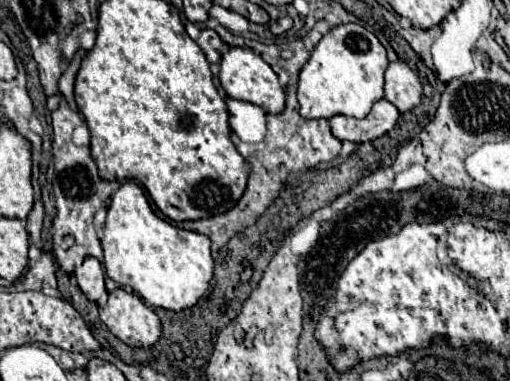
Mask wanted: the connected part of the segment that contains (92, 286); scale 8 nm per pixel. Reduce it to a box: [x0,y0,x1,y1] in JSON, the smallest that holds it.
[75,256,107,302]

